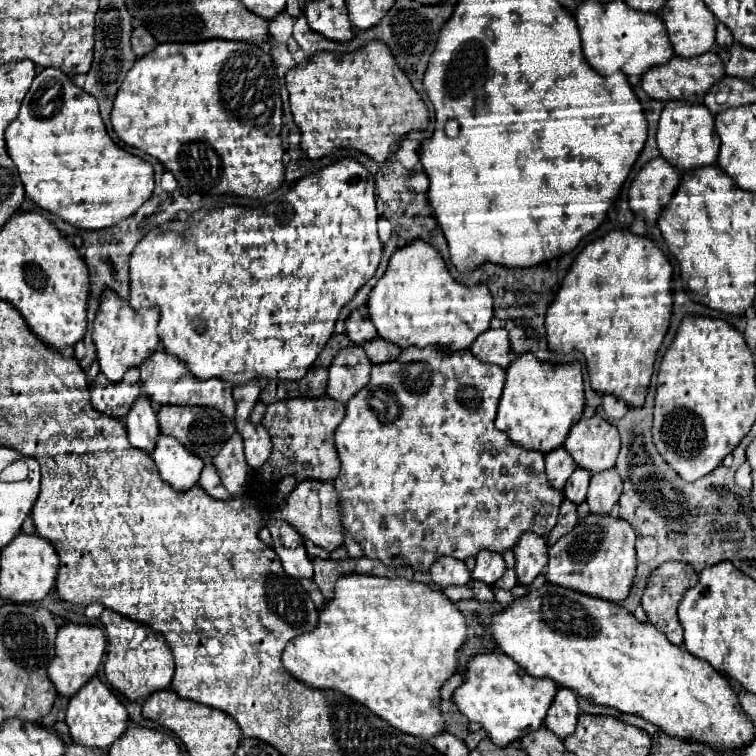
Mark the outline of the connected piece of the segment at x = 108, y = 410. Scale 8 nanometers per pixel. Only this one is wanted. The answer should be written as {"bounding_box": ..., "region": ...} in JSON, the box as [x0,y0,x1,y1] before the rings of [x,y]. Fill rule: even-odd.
{"bounding_box":[90,368,140,418],"region":[[[132,368],[126,372],[122,382],[108,382],[108,386],[102,386],[100,382],[90,384],[90,396],[92,406],[98,412],[124,418],[140,394],[140,370]]]}

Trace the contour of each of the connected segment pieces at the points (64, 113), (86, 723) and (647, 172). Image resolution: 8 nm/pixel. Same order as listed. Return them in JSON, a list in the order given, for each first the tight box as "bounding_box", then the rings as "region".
[{"bounding_box":[4,68,154,230],"region":[[[44,68],[36,74],[26,98],[22,100],[20,114],[8,124],[4,138],[6,150],[18,168],[26,196],[40,208],[50,210],[76,228],[100,230],[114,226],[122,218],[134,214],[154,192],[152,164],[116,146],[104,128],[96,98],[88,96],[70,80],[70,76],[56,68]]]},{"bounding_box":[66,676,128,748],"region":[[[96,676],[90,678],[70,700],[66,708],[66,724],[70,728],[70,736],[74,742],[92,746],[92,748],[110,748],[110,744],[126,730],[128,712],[120,704],[120,700],[112,694],[112,690]]]},{"bounding_box":[628,158,680,224],"region":[[[664,158],[650,160],[632,180],[628,198],[634,214],[642,214],[646,224],[656,224],[656,216],[670,202],[680,182],[680,170],[668,166]]]}]

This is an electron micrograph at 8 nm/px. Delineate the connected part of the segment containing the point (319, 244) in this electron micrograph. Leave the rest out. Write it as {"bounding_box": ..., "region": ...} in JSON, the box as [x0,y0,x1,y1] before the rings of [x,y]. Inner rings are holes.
{"bounding_box":[130,158,382,384],"region":[[[342,158],[314,174],[300,178],[294,188],[290,188],[284,198],[276,204],[268,204],[264,208],[246,208],[246,206],[222,206],[214,210],[198,210],[186,222],[172,220],[162,224],[160,236],[144,236],[130,258],[130,306],[134,310],[140,308],[158,308],[160,320],[158,335],[166,352],[178,356],[186,362],[188,370],[202,380],[208,378],[222,378],[234,384],[248,382],[254,378],[282,378],[282,380],[298,380],[306,374],[306,370],[314,364],[316,356],[328,342],[334,332],[334,322],[340,314],[340,308],[352,300],[356,290],[364,286],[378,268],[382,256],[382,242],[376,232],[376,196],[374,196],[374,178],[372,174],[356,160],[356,158]]]}

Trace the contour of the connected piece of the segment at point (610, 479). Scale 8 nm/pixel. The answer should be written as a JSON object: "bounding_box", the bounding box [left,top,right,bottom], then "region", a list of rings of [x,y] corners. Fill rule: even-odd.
{"bounding_box":[586,468,622,514],"region":[[[614,468],[600,474],[592,474],[586,502],[590,504],[592,512],[608,514],[612,506],[618,502],[620,494],[622,494],[622,482],[620,482],[620,474],[616,474]]]}

